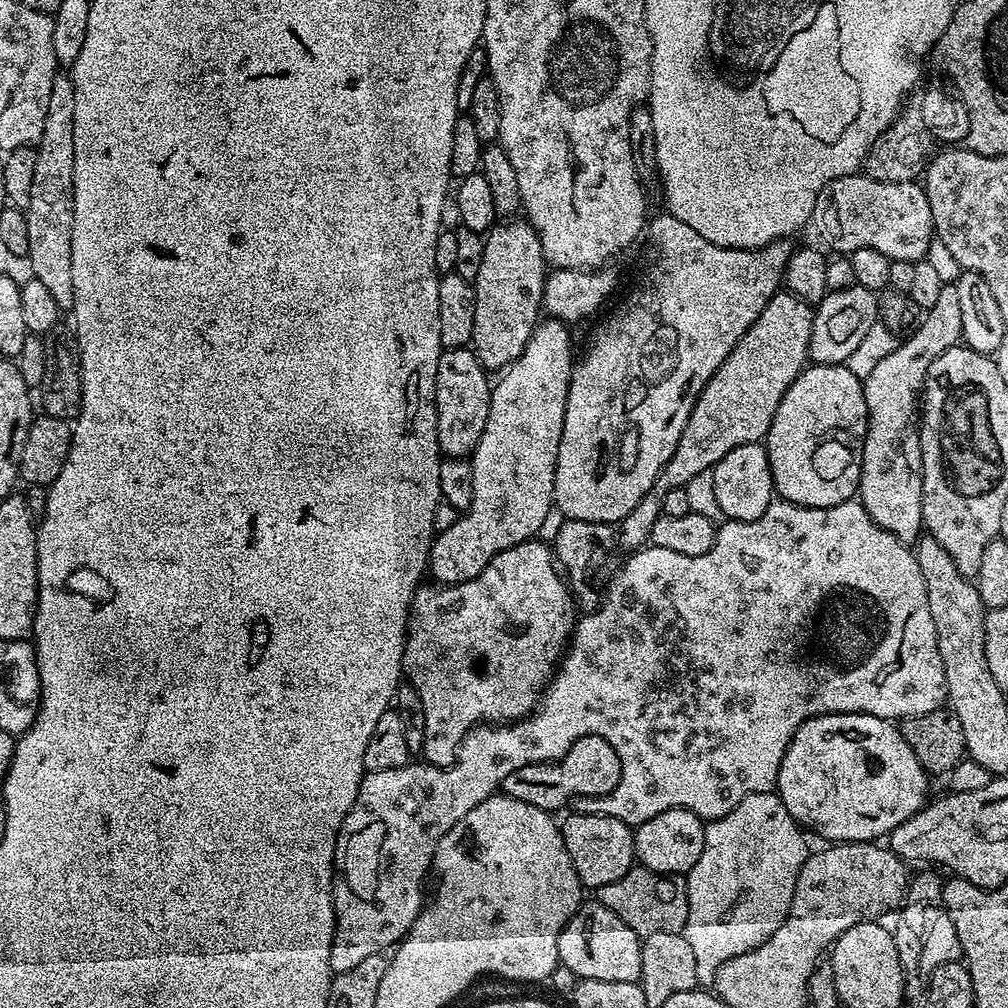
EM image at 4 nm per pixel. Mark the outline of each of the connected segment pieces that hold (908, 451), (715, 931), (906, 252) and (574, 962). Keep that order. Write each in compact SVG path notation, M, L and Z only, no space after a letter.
M945 283L938 297L937 304L926 312L921 319L920 327L911 333L903 342L897 343L896 349L863 380L866 410L868 411L868 429L862 450L860 467L859 503L870 514L870 518L880 528L894 534L899 540L912 542L921 535L924 528L922 501L924 501L924 451L920 445L920 426L918 409L922 404L924 377L930 366L946 350L957 347L962 340L962 306L958 303L958 290L955 283Z
M775 791L759 792L742 798L742 802L738 802L730 814L711 821L705 827L702 854L698 854L698 862L694 862L694 866L686 873L688 917L683 934L694 949L697 981L715 981L716 971L727 960L761 944L788 916L798 874L810 855L804 835L805 829L796 823Z
M865 174L843 176L818 194L811 227L816 227L825 249L851 254L869 248L887 260L923 261L934 241L932 211L923 187L913 181L876 181Z
M598 902L581 903L568 920L558 938L560 964L572 971L573 976L584 979L602 979L605 982L637 983L642 974L642 937L614 910L606 910Z

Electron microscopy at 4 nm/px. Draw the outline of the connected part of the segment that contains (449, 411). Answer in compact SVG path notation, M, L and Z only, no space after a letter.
M471 347L445 348L438 358L438 374L436 375L436 425L438 426L438 446L441 453L448 458L468 458L476 451L482 438L482 430L486 430L486 418L492 401L493 385L488 384L489 373L472 351Z

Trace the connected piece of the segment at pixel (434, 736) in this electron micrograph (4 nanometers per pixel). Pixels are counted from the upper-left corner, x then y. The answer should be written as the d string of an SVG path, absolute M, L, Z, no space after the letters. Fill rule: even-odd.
M539 539L523 540L521 544L515 544L512 548L502 550L484 569L482 574L472 576L461 584L450 584L447 586L421 586L417 588L415 596L412 597L410 611L408 613L408 627L404 641L404 666L403 675L407 683L418 694L422 702L422 714L424 715L424 746L422 756L427 763L447 766L456 757L456 750L462 738L467 732L484 722L511 722L526 716L532 709L537 707L546 685L554 675L554 663L559 661L566 645L570 640L570 633L574 627L574 615L572 616L572 600L569 585L565 577L558 571L554 563L552 549L547 543L539 544Z

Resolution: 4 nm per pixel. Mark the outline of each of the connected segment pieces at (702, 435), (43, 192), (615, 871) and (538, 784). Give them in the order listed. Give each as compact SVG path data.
M781 290L770 298L766 310L758 314L758 318L742 334L740 341L730 350L730 354L718 366L718 370L706 382L706 386L700 391L695 406L692 407L690 418L682 430L682 438L678 438L678 446L674 454L666 462L666 466L658 474L654 486L650 486L647 499L653 500L656 506L663 505L666 494L670 490L685 487L695 475L712 469L730 450L737 446L747 444L759 444L767 437L770 430L770 422L774 422L774 414L786 394L786 390L800 377L810 360L810 349L813 347L814 334L812 334L813 305L799 297L792 295L787 290Z
M58 74L54 78L54 86L50 86L50 106L46 106L46 126L42 126L42 138L40 143L35 145L38 166L34 169L34 184L30 186L30 202L28 203L24 217L26 218L26 231L30 233L30 250L26 257L29 266L32 267L32 276L42 286L46 286L46 291L53 296L54 302L62 310L71 309L74 302L74 270L72 269L72 227L74 226L74 82L71 75Z
M577 810L562 820L562 831L566 854L570 854L570 862L574 862L574 870L585 889L598 890L610 882L618 882L622 874L634 867L636 842L633 829L626 822L597 812Z
M587 736L578 738L561 760L554 760L551 764L518 766L518 770L510 770L510 774L502 778L499 791L518 802L538 806L542 811L552 814L555 813L555 808L562 807L567 800L572 800L575 796L608 796L614 786L618 786L619 781L620 759L614 746L610 746L610 742L606 742L606 738L601 736Z

